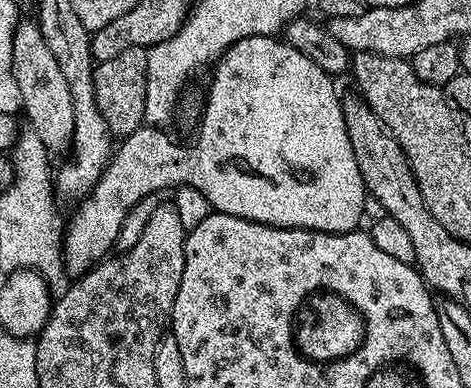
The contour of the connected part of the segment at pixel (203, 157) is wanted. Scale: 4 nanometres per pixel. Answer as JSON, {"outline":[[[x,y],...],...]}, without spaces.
{"outline":[[[251,36],[234,42],[225,50],[224,55],[215,61],[216,73],[212,76],[212,85],[208,88],[208,105],[204,108],[204,117],[200,120],[200,133],[196,136],[196,145],[192,149],[183,148],[180,144],[171,144],[163,127],[142,126],[134,130],[129,136],[123,137],[115,145],[113,154],[108,160],[106,170],[98,178],[98,182],[89,190],[87,196],[83,197],[75,205],[76,217],[67,221],[62,232],[62,255],[64,257],[64,271],[69,277],[79,278],[85,276],[89,270],[95,268],[101,260],[113,251],[116,239],[120,236],[120,227],[130,214],[137,202],[142,198],[153,194],[160,194],[163,188],[169,190],[177,186],[187,186],[198,190],[208,199],[209,205],[217,212],[225,212],[238,218],[253,220],[259,224],[275,224],[277,228],[310,228],[314,232],[351,232],[357,227],[356,224],[364,216],[364,197],[366,189],[364,179],[358,170],[358,162],[354,158],[354,150],[350,146],[350,134],[344,121],[344,105],[341,93],[336,93],[333,77],[324,73],[318,65],[311,61],[306,54],[300,53],[276,36]]]}

